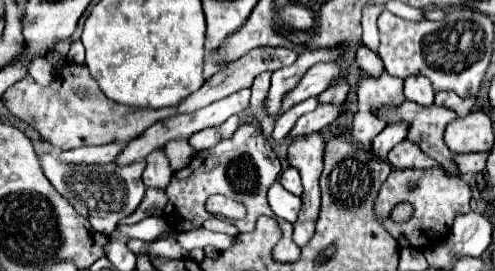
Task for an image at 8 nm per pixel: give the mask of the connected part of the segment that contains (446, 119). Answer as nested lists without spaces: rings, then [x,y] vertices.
[[[405,101],[401,107],[393,109],[383,109],[379,111],[387,123],[393,121],[407,121],[409,123],[409,133],[407,139],[415,141],[429,157],[433,157],[449,175],[459,175],[457,167],[453,163],[453,153],[447,149],[443,141],[445,127],[455,119],[453,111],[447,107],[421,107],[417,103]]]

